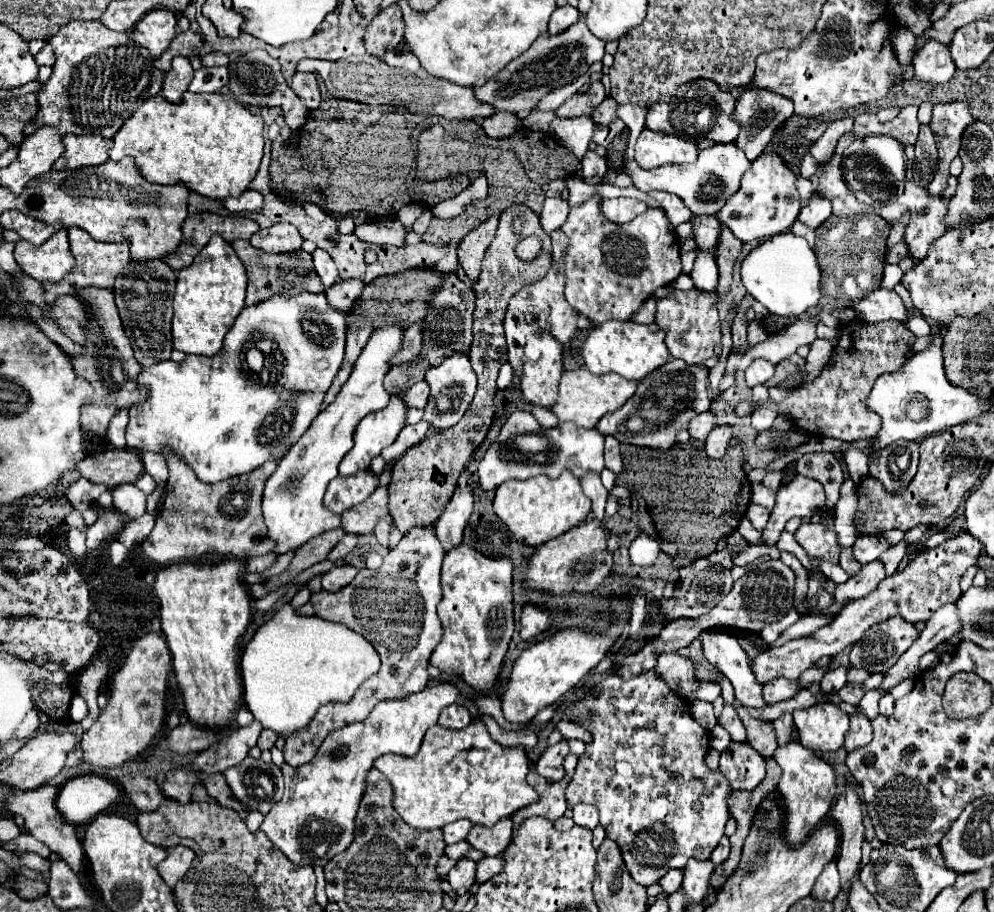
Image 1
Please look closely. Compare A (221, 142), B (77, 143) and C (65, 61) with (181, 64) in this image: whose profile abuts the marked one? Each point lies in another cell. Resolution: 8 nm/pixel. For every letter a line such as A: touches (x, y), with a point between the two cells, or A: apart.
A: touches (173, 102)
B: apart
C: touches (162, 82)

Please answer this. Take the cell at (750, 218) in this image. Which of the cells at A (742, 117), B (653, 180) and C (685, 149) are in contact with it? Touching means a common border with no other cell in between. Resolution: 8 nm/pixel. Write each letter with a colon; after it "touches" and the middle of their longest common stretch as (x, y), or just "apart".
A: touches (758, 156)
B: touches (737, 189)
C: apart

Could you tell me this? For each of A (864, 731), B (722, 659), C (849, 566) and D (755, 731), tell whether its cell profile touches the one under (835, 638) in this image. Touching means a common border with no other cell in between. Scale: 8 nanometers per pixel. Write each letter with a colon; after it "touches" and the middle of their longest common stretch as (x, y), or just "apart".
A: apart
B: touches (754, 674)
C: apart
D: apart

